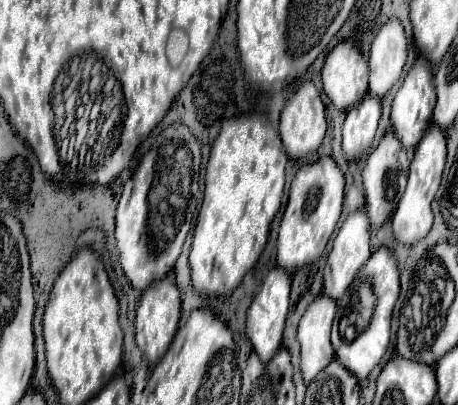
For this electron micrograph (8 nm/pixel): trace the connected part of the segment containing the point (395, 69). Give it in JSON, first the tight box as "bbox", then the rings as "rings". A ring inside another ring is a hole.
{"bbox":[370,17,406,97],"rings":[[[396,17],[388,19],[370,49],[370,93],[384,97],[400,79],[406,63],[406,35]]]}

